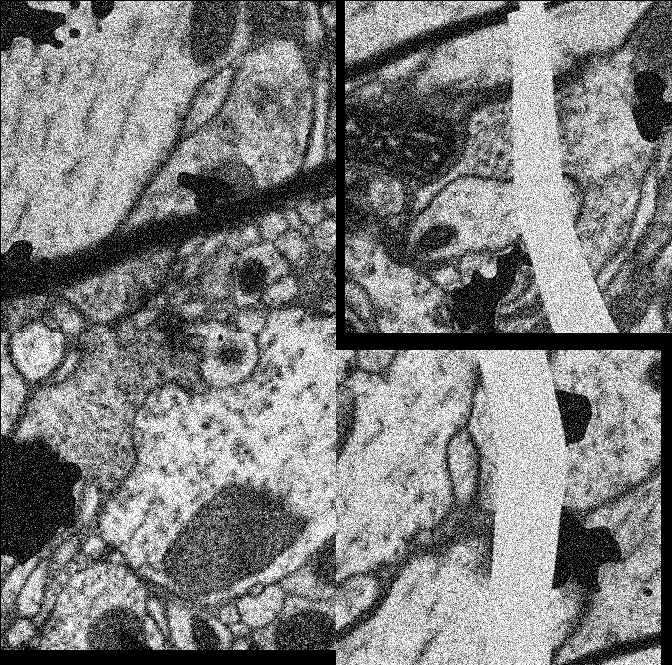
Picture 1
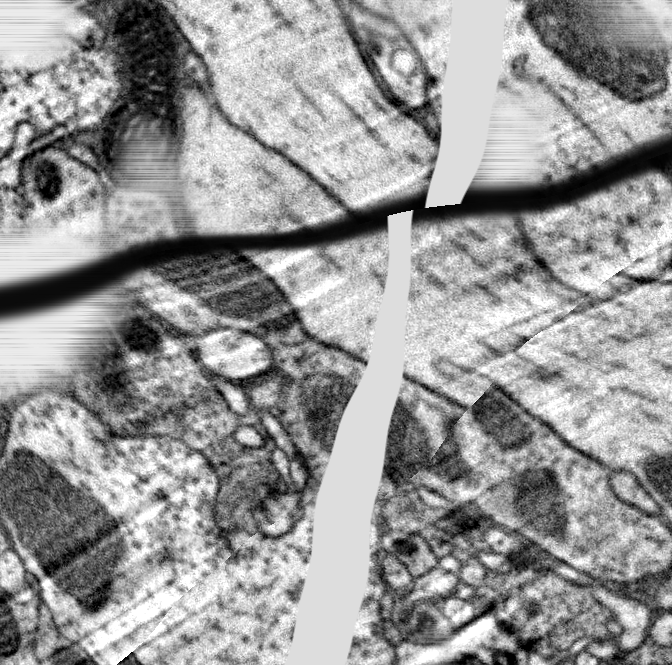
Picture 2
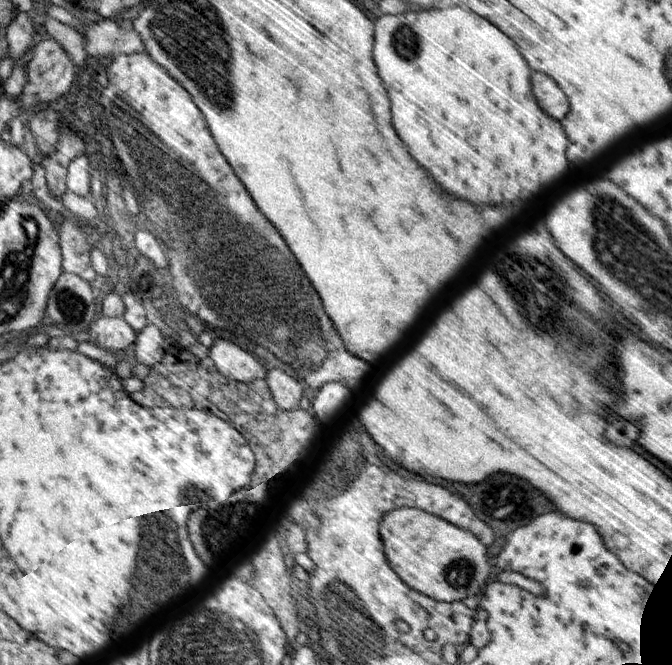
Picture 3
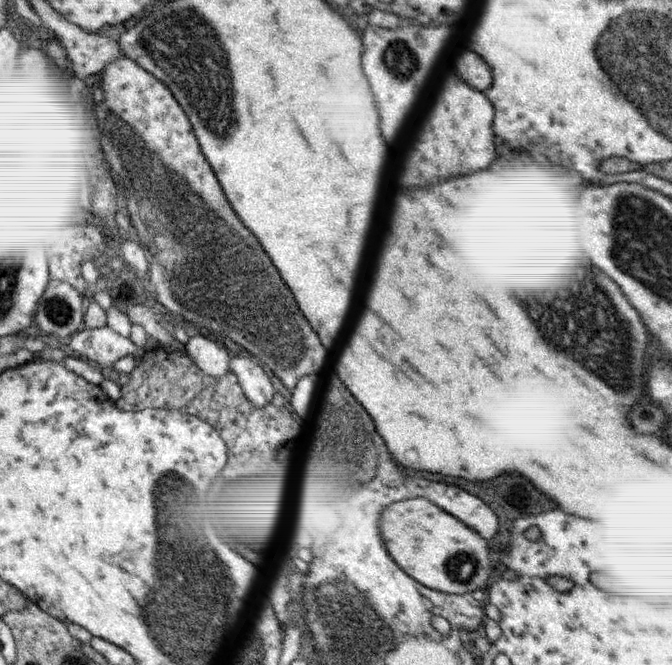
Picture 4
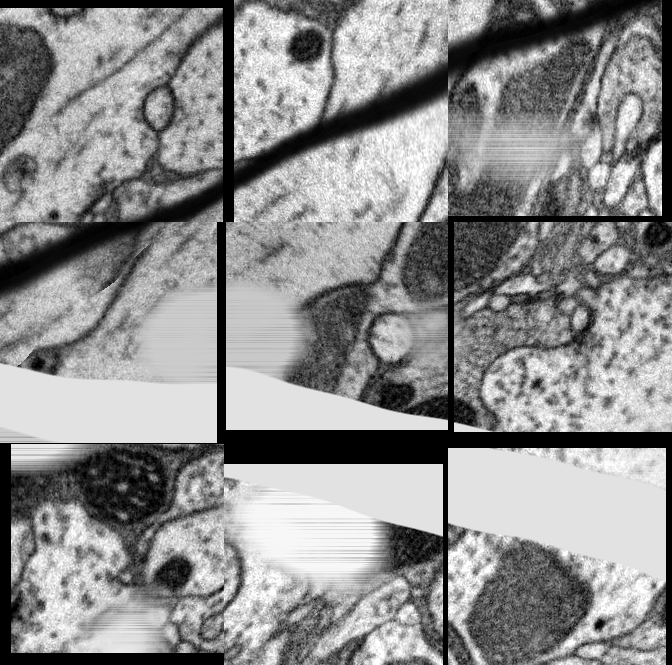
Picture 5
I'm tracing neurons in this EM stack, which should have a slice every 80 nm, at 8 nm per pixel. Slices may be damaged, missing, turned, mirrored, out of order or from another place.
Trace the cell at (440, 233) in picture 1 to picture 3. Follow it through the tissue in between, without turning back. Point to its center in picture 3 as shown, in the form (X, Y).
(433, 557)

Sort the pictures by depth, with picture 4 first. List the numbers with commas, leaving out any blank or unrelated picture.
4, 3, 5, 2, 1

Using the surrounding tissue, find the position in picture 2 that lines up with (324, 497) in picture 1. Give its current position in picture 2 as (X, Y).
(127, 645)

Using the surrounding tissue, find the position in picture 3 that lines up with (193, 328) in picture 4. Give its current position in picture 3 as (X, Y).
(216, 330)

